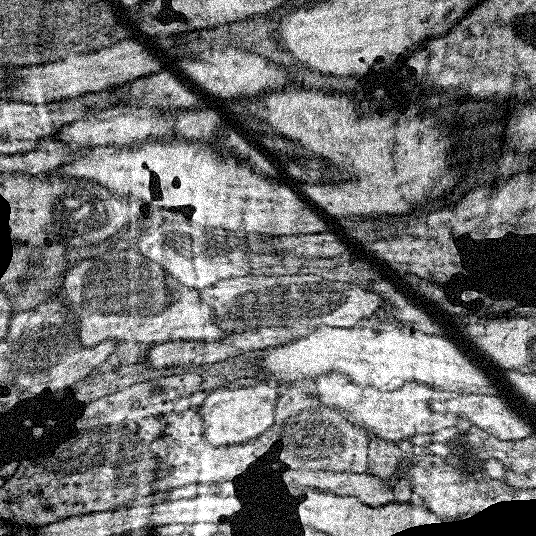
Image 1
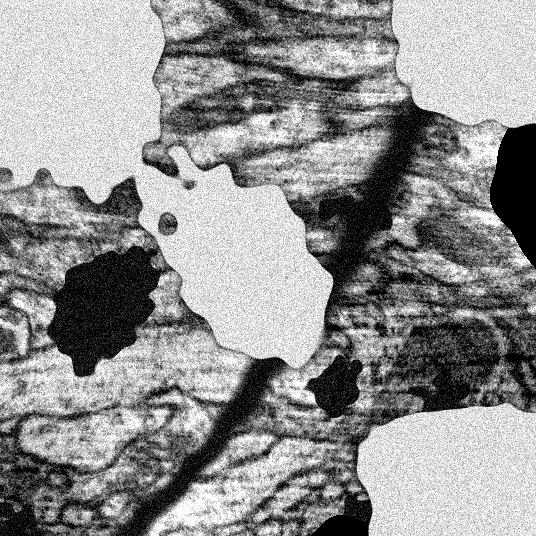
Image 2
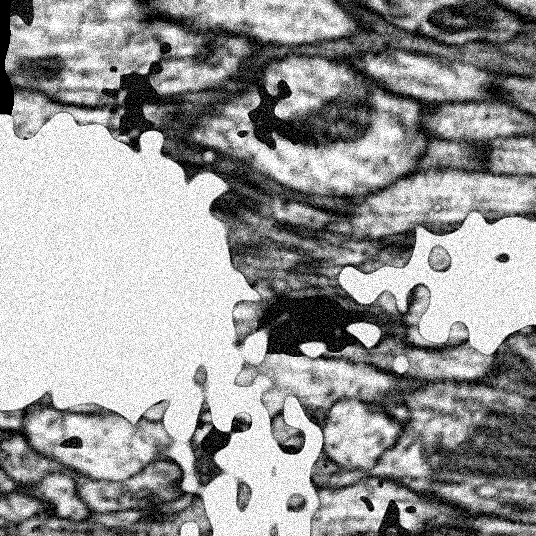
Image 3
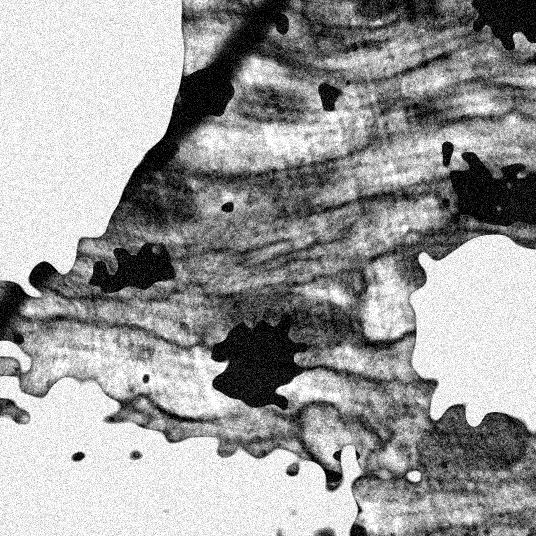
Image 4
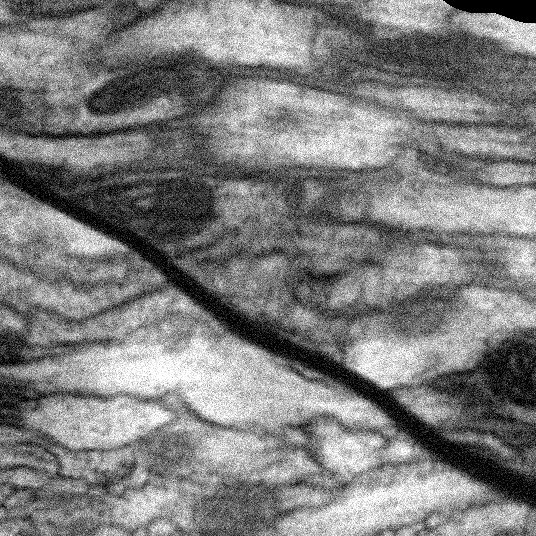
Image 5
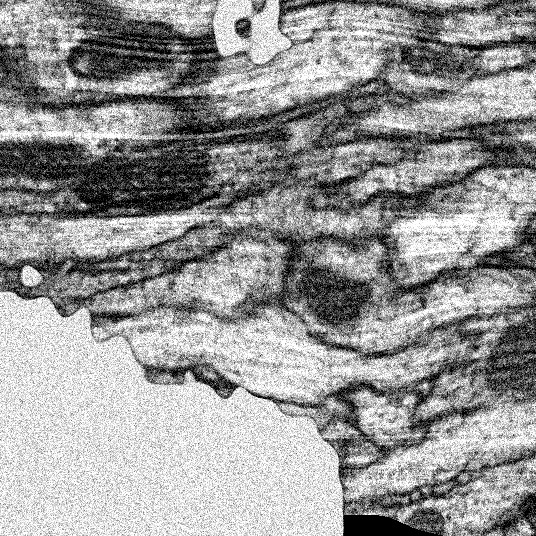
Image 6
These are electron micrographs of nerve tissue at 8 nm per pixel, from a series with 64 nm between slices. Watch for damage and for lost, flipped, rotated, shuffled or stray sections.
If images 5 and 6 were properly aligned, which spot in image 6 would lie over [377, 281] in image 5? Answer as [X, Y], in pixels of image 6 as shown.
[393, 174]

